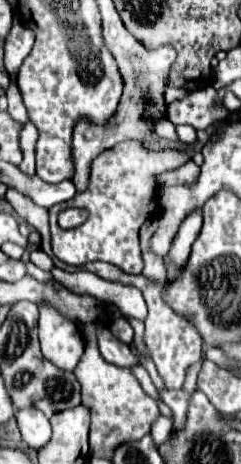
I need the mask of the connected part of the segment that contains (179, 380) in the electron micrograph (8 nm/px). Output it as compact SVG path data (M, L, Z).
M51 255L55 267L63 269L63 271L81 271L81 269L87 269L107 281L117 281L117 283L125 283L125 285L135 285L143 291L143 297L147 301L147 307L149 307L149 315L145 319L145 343L151 351L151 359L153 363L157 365L157 371L159 375L163 377L167 389L179 389L185 381L185 371L191 363L199 361L199 353L201 353L201 335L197 333L197 329L193 327L191 321L179 317L163 299L161 299L161 289L165 283L153 283L153 281L147 281L143 275L127 275L123 271L119 271L117 267L113 265L107 265L107 263L87 263L87 265L81 265L81 267L75 267L75 265L67 265L63 261L59 261L55 255Z

